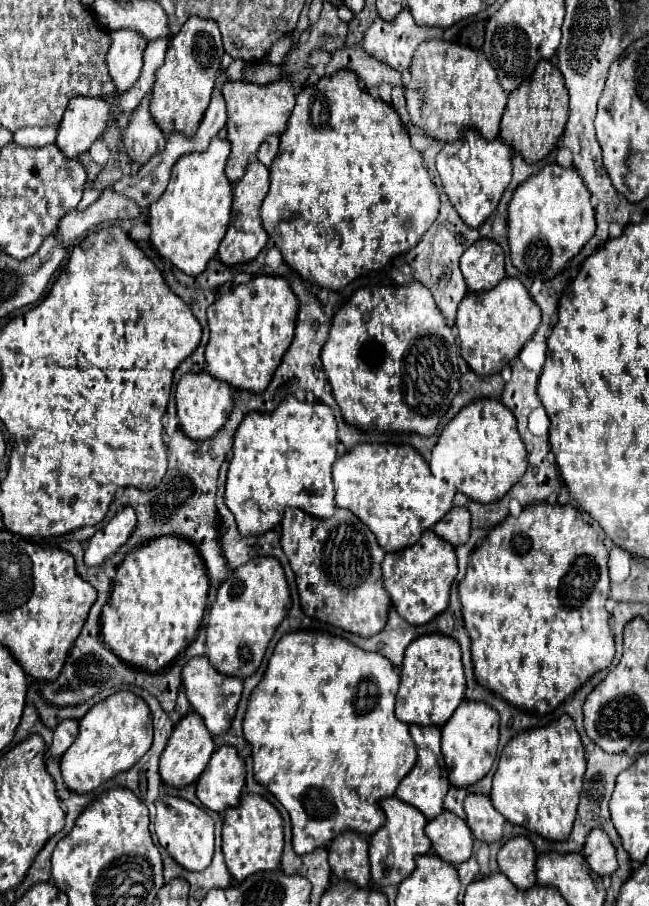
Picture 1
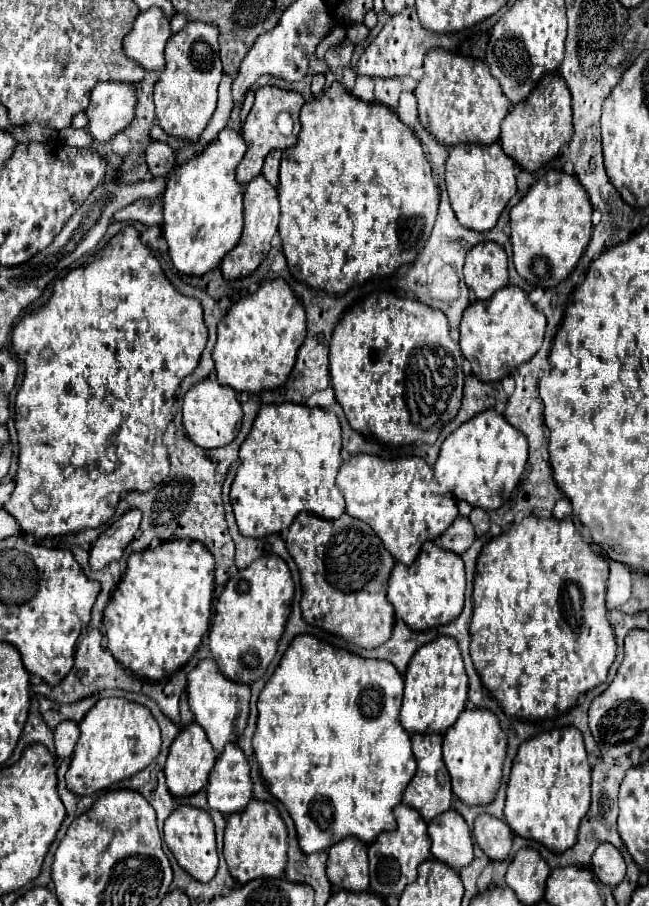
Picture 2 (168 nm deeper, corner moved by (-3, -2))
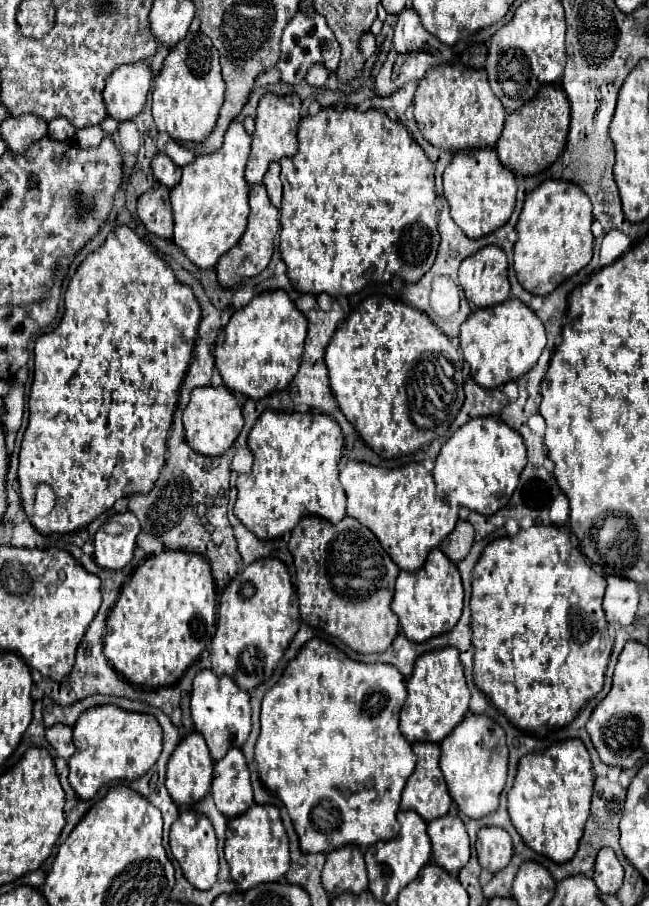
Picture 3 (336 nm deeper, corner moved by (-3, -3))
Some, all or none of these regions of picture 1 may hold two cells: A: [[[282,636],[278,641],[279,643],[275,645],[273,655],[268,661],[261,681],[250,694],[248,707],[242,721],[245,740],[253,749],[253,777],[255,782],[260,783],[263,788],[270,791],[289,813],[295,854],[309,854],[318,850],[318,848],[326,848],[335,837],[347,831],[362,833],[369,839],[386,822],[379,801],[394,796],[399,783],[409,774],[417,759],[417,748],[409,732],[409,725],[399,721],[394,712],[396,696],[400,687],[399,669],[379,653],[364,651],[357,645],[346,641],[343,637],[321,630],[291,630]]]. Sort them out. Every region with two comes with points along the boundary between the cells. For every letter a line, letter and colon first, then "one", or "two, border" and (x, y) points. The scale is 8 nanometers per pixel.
A: one

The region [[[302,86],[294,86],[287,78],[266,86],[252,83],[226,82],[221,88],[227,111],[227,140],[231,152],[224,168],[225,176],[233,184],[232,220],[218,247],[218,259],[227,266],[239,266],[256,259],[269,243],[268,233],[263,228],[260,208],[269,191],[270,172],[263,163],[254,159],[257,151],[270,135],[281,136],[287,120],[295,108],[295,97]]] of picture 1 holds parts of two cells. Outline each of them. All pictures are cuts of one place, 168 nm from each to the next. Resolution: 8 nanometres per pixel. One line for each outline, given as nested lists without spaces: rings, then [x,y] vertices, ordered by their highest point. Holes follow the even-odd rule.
[[[287,78],[266,86],[252,83],[226,82],[221,88],[227,111],[227,140],[231,152],[224,168],[225,176],[234,185],[243,177],[245,168],[255,158],[257,151],[270,135],[281,136],[285,132],[287,120],[295,108],[295,97],[302,86],[294,86]]]
[[[254,159],[245,168],[243,177],[233,185],[232,220],[218,247],[218,259],[227,266],[239,266],[256,259],[269,243],[268,233],[263,228],[260,208],[269,191],[269,168]]]

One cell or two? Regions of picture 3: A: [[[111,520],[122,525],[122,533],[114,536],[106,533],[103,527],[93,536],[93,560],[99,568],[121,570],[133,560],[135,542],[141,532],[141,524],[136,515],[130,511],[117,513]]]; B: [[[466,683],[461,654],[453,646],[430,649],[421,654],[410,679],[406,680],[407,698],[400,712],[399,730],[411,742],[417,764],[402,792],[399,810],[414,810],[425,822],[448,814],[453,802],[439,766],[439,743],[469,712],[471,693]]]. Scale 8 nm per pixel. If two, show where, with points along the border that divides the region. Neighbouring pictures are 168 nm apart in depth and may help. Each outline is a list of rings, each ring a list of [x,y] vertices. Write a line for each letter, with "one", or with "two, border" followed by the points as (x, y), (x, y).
A: one
B: two, border (411, 743), (417, 740), (435, 741), (438, 743)

